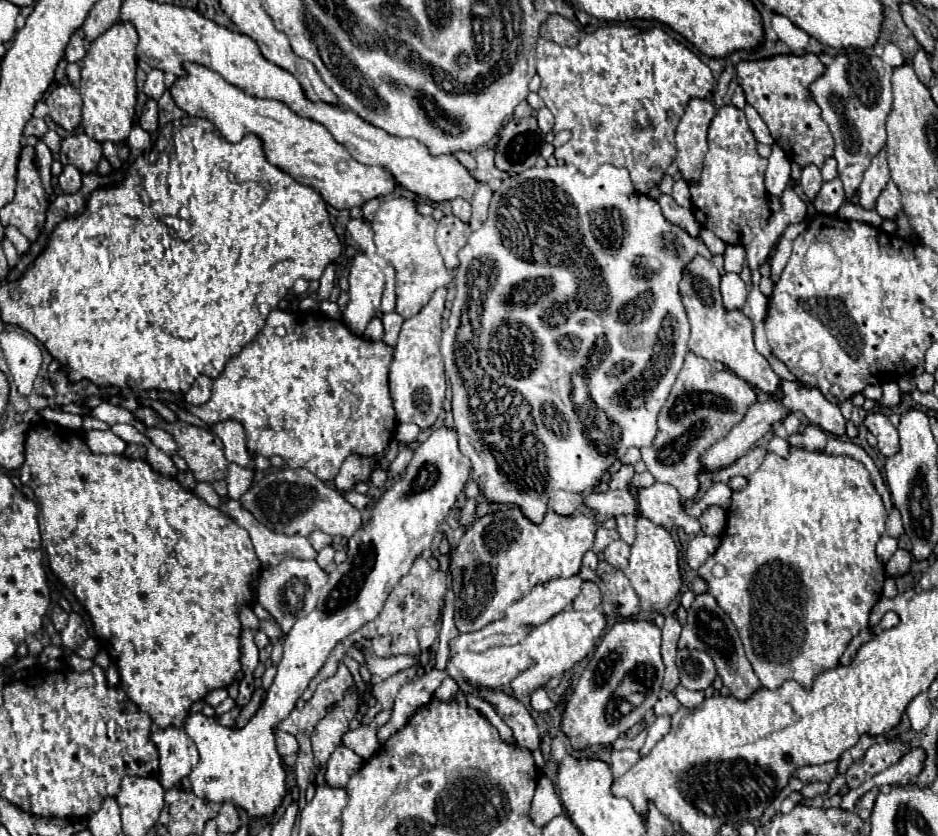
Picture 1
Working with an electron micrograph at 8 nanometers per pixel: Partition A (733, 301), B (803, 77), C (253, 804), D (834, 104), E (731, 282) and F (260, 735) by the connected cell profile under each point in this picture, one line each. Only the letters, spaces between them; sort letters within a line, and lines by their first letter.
A E
B
C F
D

